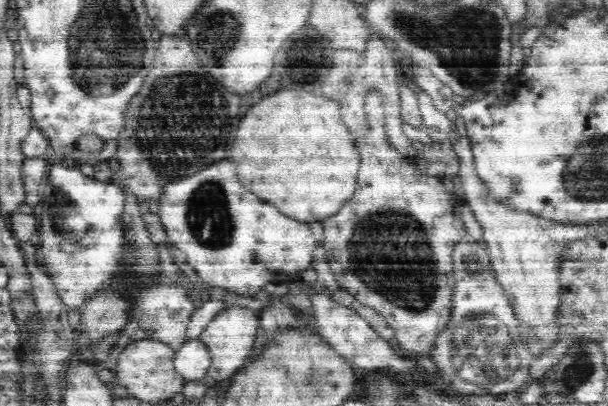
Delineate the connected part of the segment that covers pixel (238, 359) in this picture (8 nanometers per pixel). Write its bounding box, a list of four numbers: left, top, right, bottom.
[201,304,260,382]

